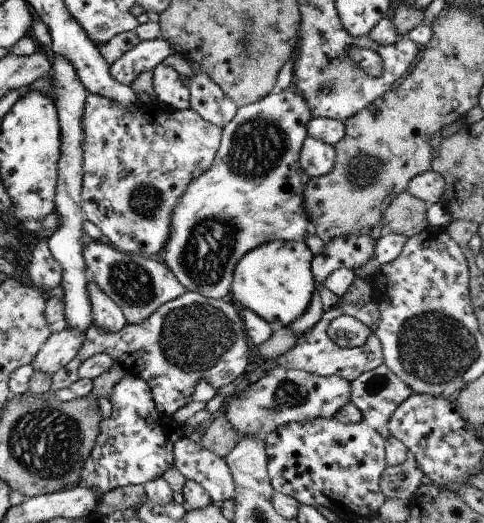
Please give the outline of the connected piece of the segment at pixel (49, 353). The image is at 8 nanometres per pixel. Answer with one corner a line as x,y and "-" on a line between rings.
68,327
51,334
39,348
31,365
37,372
52,376
63,369
77,355
84,340
84,333
79,334

